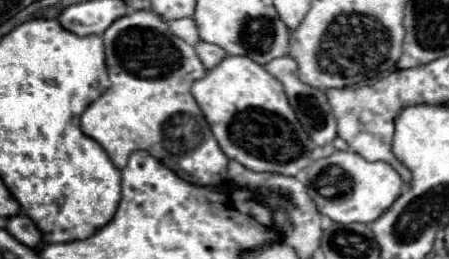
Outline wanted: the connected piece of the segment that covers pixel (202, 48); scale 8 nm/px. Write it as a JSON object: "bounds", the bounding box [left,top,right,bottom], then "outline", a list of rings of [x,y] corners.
{"bounds":[195,41,227,69],"outline":[[[199,41],[199,43],[195,45],[195,51],[197,51],[199,59],[203,61],[205,69],[217,67],[217,65],[219,65],[219,63],[221,63],[221,61],[227,57],[227,53],[225,53],[221,47],[215,47],[215,45],[205,43],[205,41]]]}

